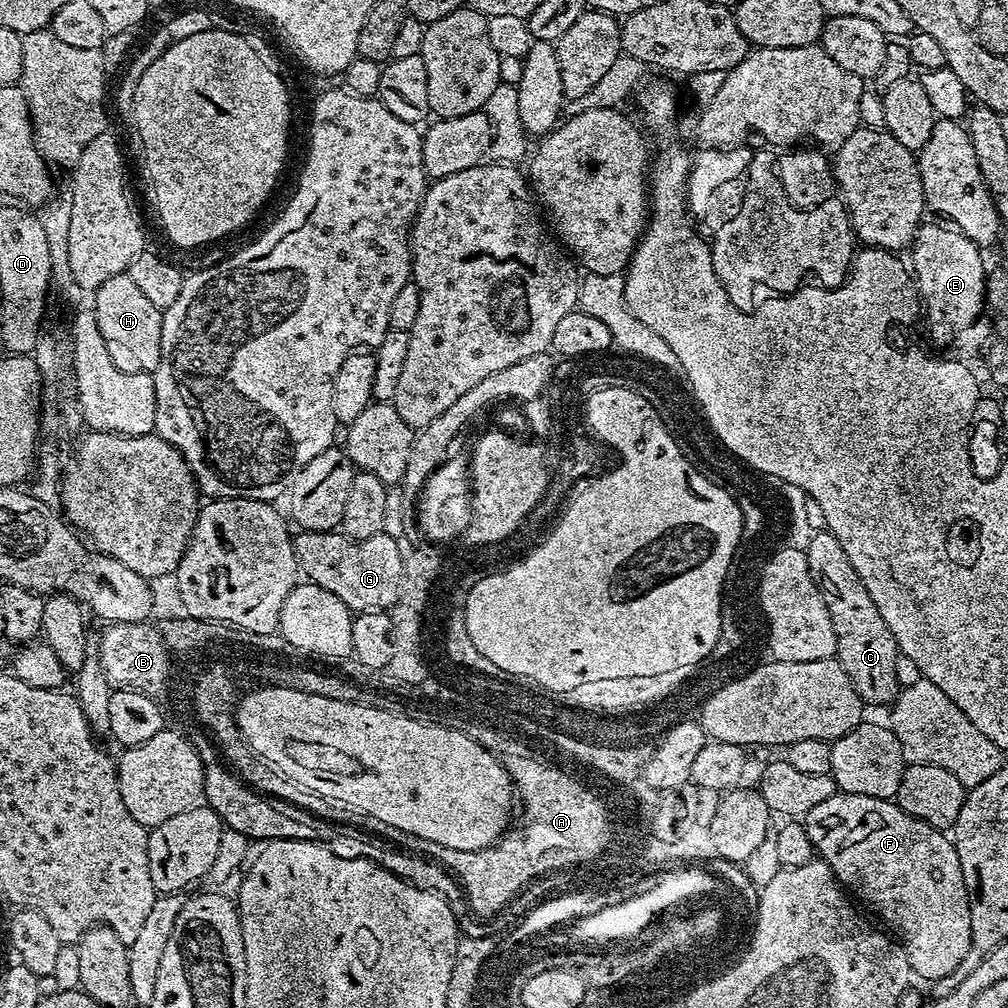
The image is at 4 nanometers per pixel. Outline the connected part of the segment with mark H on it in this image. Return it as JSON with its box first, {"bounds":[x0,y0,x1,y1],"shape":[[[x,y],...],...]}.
{"bounds":[90,272,162,374],"shape":[[[127,272],[102,282],[102,286],[95,290],[94,299],[96,301],[91,301],[90,307],[96,314],[98,330],[113,353],[118,354],[119,359],[135,371],[149,374],[155,372],[162,358],[162,309],[153,306],[143,296],[142,289]]]}

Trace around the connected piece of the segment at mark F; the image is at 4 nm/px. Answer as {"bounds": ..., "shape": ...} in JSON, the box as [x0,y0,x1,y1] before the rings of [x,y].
{"bounds":[802,790,971,982],"shape":[[[839,790],[830,798],[826,798],[826,802],[814,806],[814,810],[805,814],[802,823],[804,833],[808,835],[808,841],[812,843],[813,853],[827,864],[829,870],[836,875],[837,882],[847,889],[857,901],[865,900],[889,924],[887,927],[891,929],[900,947],[904,949],[912,971],[917,977],[921,976],[922,979],[926,980],[925,982],[933,982],[950,975],[952,970],[957,969],[958,962],[962,962],[962,958],[966,957],[966,952],[970,950],[971,946],[970,902],[968,901],[967,888],[963,882],[962,867],[959,866],[955,846],[941,829],[931,828],[926,822],[906,814],[892,800],[870,798],[866,794],[850,794]]]}

